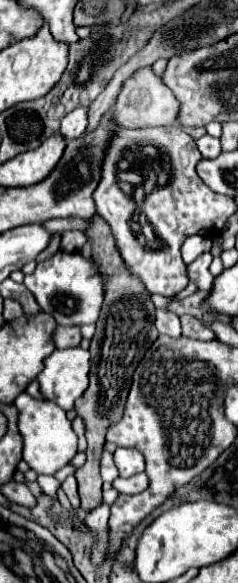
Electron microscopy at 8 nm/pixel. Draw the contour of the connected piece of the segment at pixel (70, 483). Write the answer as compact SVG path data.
M68 476L68 478L62 482L62 488L64 488L64 492L68 494L72 508L78 508L78 506L80 506L80 498L78 498L78 484L76 484L76 478L74 478L74 476Z

